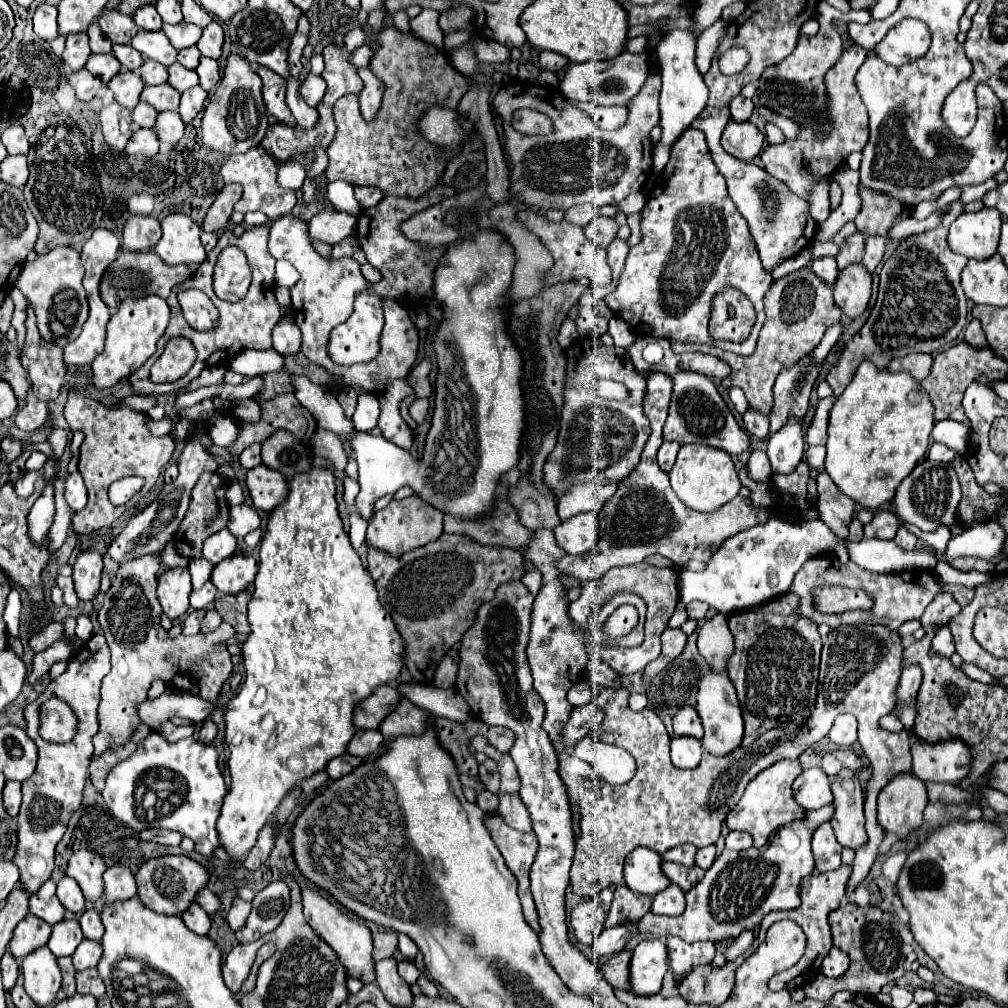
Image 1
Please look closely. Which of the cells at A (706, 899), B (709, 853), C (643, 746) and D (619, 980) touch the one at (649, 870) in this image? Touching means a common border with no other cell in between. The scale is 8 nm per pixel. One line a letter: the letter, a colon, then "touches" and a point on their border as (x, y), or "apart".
A: apart
B: apart
C: touches (631, 852)
D: apart

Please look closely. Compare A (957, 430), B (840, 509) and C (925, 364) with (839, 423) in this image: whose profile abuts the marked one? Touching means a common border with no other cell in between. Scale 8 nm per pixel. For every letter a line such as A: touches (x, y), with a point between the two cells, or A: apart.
A: touches (931, 430)
B: touches (839, 488)
C: touches (904, 371)

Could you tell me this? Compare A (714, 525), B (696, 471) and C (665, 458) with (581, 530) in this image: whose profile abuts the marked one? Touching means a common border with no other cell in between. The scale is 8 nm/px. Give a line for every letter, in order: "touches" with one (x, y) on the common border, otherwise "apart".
A: touches (598, 532)
B: apart
C: apart

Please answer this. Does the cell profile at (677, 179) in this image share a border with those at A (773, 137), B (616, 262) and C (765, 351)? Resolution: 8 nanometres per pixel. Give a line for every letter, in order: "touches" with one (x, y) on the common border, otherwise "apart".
A: apart
B: touches (623, 265)
C: touches (731, 350)

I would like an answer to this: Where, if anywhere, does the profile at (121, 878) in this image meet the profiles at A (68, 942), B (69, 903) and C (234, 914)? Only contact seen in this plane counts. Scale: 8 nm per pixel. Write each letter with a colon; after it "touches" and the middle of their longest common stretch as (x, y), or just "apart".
A: apart
B: apart
C: apart

